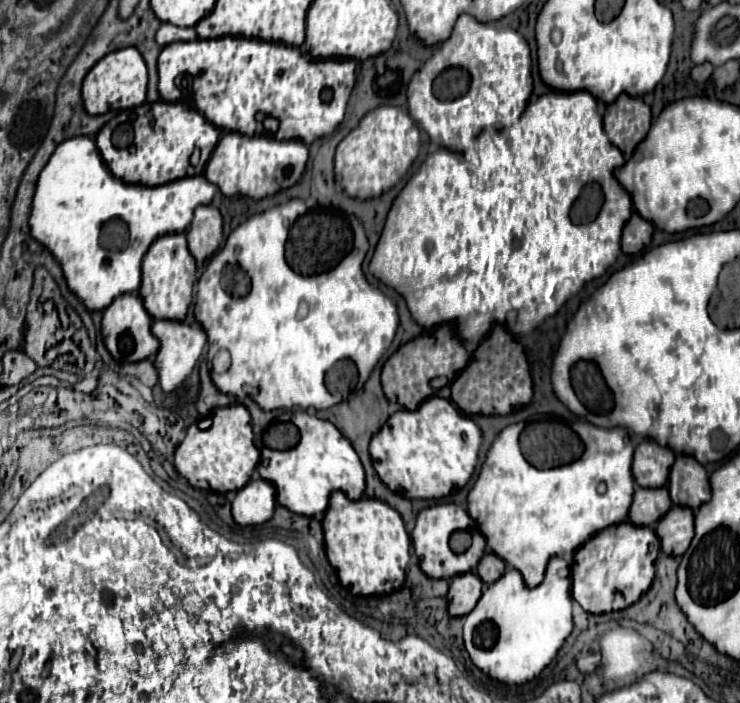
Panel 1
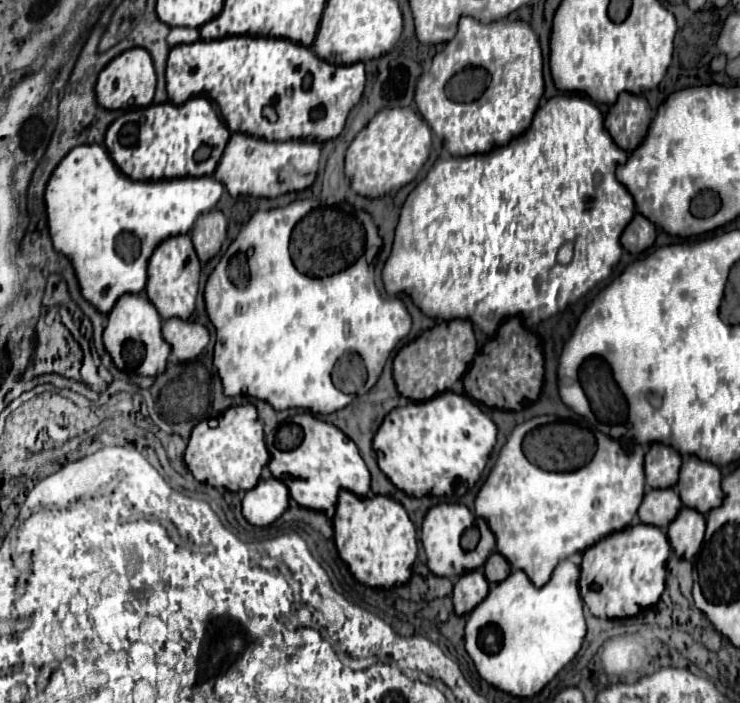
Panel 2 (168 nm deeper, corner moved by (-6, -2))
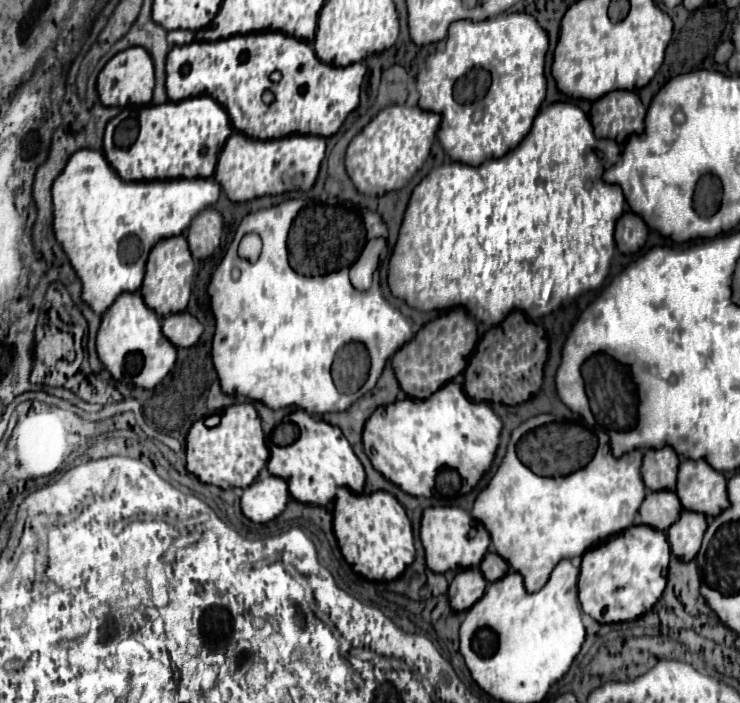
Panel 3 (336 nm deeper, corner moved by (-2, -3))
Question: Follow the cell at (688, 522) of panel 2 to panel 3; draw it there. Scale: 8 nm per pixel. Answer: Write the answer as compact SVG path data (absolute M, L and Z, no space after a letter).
M682 512L680 520L668 528L668 542L672 548L672 554L684 562L692 560L700 546L706 532L706 516L700 516L698 512Z

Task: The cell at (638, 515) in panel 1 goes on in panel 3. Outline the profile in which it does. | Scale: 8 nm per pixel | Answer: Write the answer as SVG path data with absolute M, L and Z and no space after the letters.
M670 490L650 492L640 506L642 524L652 526L660 532L666 532L676 522L680 512L680 500L676 500L676 494Z

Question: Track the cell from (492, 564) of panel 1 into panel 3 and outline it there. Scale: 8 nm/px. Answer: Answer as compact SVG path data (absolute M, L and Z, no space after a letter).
M488 552L480 564L480 570L488 582L496 582L508 572L508 562L500 558L496 552Z

